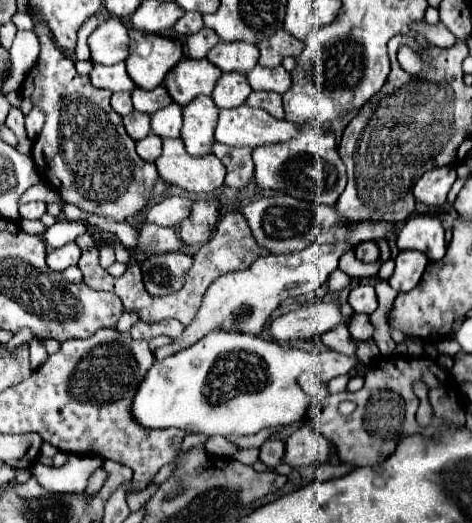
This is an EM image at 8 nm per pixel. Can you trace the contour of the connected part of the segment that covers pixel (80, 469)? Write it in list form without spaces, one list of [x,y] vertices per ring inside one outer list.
[[[70,454],[64,466],[55,468],[38,462],[31,468],[31,473],[49,492],[80,494],[86,488],[92,472],[98,470],[102,464],[102,456]]]

